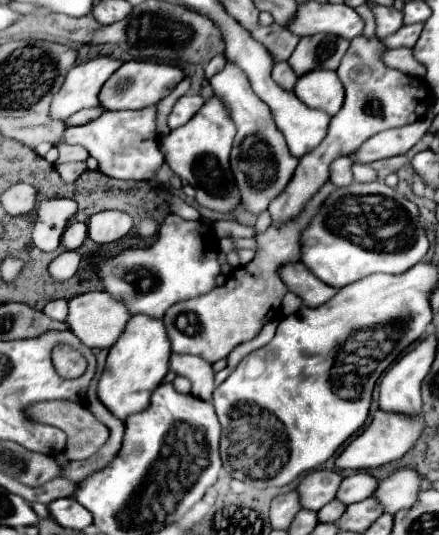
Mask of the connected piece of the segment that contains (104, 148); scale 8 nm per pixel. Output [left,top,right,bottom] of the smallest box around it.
[64,105,164,179]

